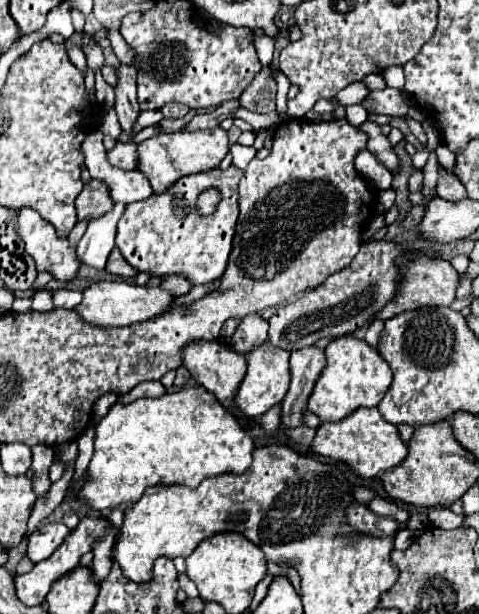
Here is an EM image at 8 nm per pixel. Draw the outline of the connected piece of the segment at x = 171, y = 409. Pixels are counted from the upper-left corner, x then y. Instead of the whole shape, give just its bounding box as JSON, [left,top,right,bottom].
[79,386,253,510]

